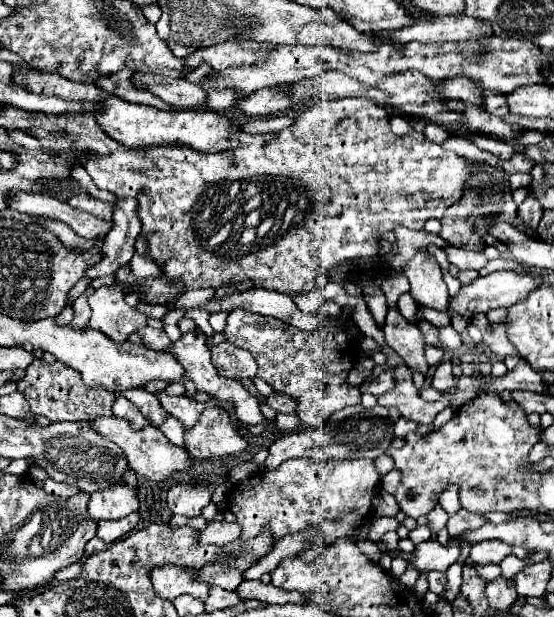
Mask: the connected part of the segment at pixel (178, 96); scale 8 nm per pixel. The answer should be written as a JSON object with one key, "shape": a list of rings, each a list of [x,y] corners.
{"shape":[[[134,74],[134,84],[138,88],[140,84],[144,84],[144,90],[180,110],[200,108],[206,98],[206,90],[202,90],[198,84],[188,82],[186,78],[170,78],[160,74],[146,74],[146,76]]]}

